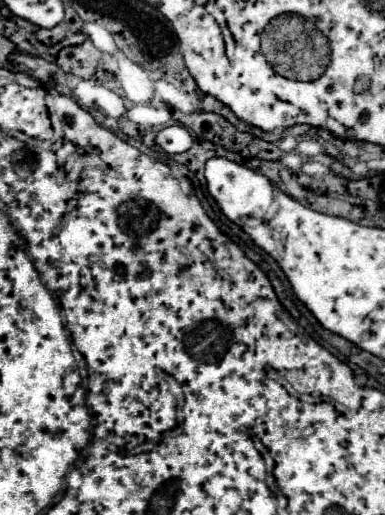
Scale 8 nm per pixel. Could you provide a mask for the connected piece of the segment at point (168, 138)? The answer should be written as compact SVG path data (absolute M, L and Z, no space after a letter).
M172 125L172 127L164 127L158 135L156 135L156 143L162 147L162 150L168 154L179 154L186 152L194 142L191 134L180 127L180 125Z

